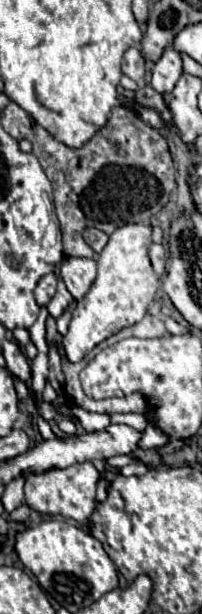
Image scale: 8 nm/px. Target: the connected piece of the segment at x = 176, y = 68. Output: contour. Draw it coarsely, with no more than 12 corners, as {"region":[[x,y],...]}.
{"region":[[167,49],[153,65],[151,85],[171,93],[183,73],[181,53]]}

